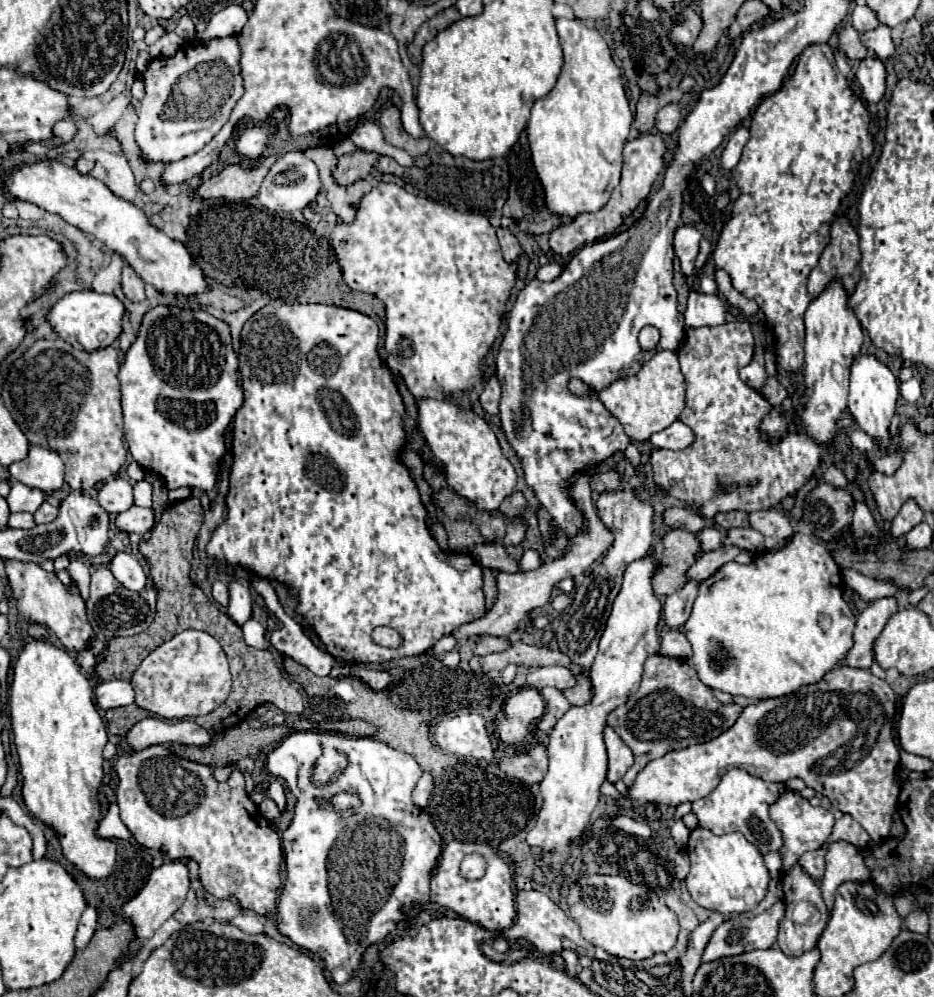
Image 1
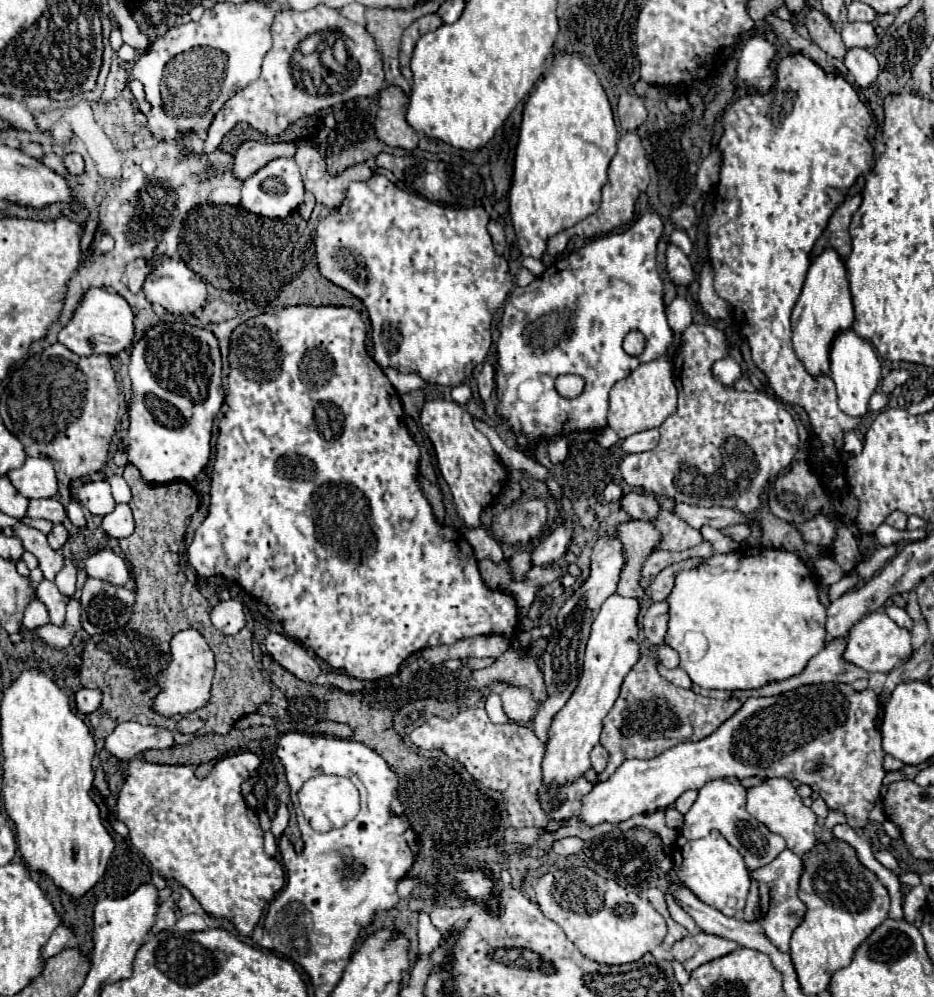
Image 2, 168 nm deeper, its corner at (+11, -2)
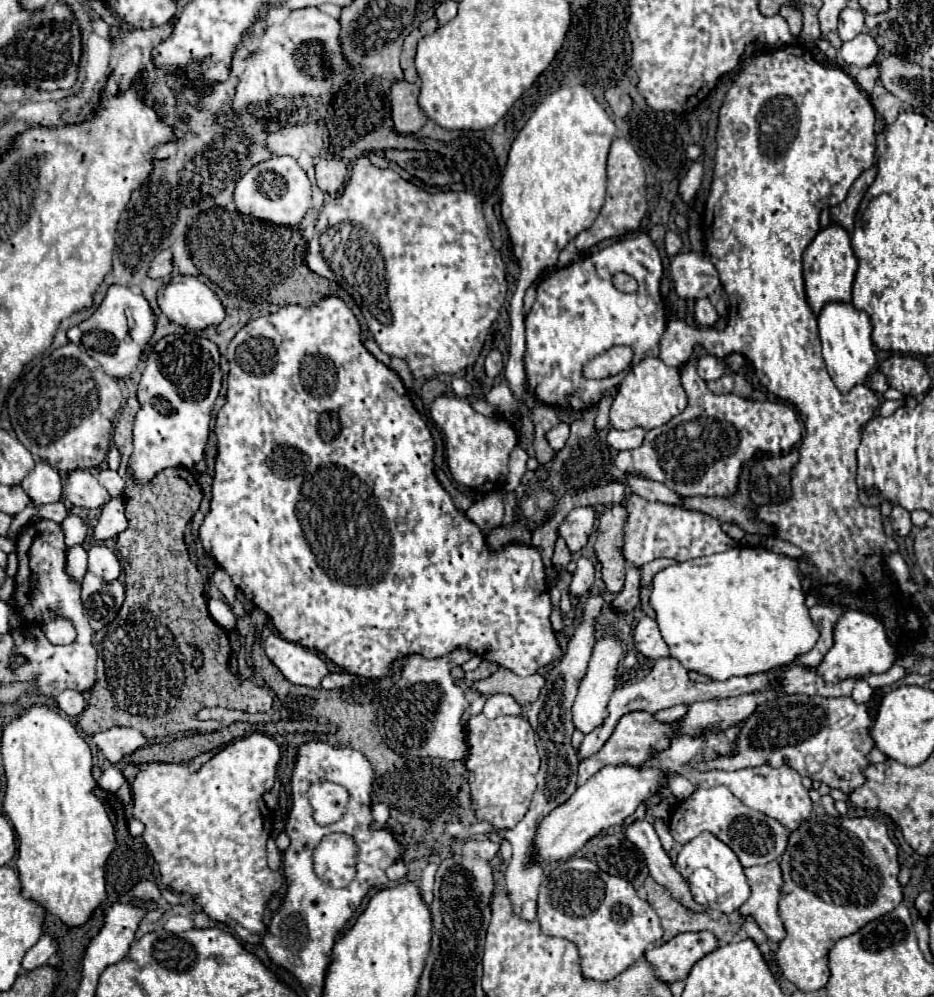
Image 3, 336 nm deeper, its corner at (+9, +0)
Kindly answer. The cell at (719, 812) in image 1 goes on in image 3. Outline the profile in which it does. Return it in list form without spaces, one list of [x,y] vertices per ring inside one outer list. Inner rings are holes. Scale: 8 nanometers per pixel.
[[[727,786],[717,788],[699,788],[685,800],[677,802],[671,818],[669,818],[669,832],[679,844],[687,844],[701,832],[715,834],[721,842],[725,842],[739,858],[743,866],[755,866],[755,864],[769,864],[773,860],[779,860],[789,838],[789,830],[775,818],[761,816],[759,812],[751,810],[743,802],[739,802]]]

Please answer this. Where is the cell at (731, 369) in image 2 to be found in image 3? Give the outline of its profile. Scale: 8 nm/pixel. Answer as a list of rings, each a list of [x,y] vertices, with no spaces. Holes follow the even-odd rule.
[[[703,354],[697,362],[697,374],[709,382],[709,380],[717,380],[725,374],[725,366],[721,364],[719,358],[715,358],[713,354]]]

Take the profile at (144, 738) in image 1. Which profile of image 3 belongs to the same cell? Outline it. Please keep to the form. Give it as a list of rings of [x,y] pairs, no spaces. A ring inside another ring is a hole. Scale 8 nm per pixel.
[[[111,728],[107,732],[95,734],[93,736],[95,746],[101,750],[101,754],[109,760],[109,762],[119,762],[123,756],[133,754],[137,748],[145,746],[149,740],[133,730],[133,728]]]

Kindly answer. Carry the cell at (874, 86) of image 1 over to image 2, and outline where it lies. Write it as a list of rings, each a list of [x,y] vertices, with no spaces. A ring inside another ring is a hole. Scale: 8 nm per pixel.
[[[851,48],[845,54],[845,66],[849,74],[855,78],[859,88],[869,88],[879,76],[879,62],[877,58],[867,52],[865,48]]]

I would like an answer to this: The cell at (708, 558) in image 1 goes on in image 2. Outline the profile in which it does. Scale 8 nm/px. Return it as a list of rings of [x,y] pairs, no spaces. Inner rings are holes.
[[[695,558],[695,560],[685,560],[685,562],[679,562],[679,564],[671,564],[667,566],[665,570],[661,570],[651,586],[649,586],[649,596],[653,602],[659,602],[659,600],[665,600],[669,596],[669,592],[673,590],[673,584],[675,584],[675,578],[677,578],[677,572],[683,572],[683,570],[689,570],[689,568],[695,568],[699,566],[703,560],[701,558]]]

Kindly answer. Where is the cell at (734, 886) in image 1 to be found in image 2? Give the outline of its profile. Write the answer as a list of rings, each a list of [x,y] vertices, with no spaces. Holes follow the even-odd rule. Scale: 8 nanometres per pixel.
[[[713,832],[701,840],[687,840],[687,844],[681,848],[681,858],[683,860],[677,878],[701,902],[717,908],[725,916],[735,916],[743,910],[751,886],[749,870],[743,856],[725,840],[725,836],[721,836],[721,832]]]

